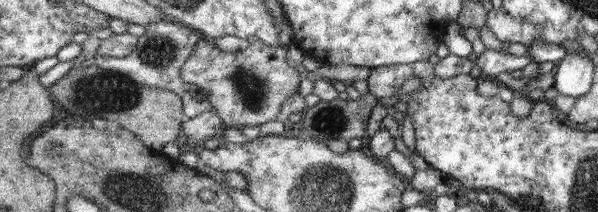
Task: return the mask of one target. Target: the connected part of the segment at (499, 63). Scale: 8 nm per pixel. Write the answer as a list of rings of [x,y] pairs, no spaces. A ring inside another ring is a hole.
[[[486,50],[475,60],[475,66],[482,69],[483,77],[496,78],[502,72],[511,72],[512,70],[522,70],[528,64],[535,62],[532,56],[514,56],[496,52],[496,50]]]

